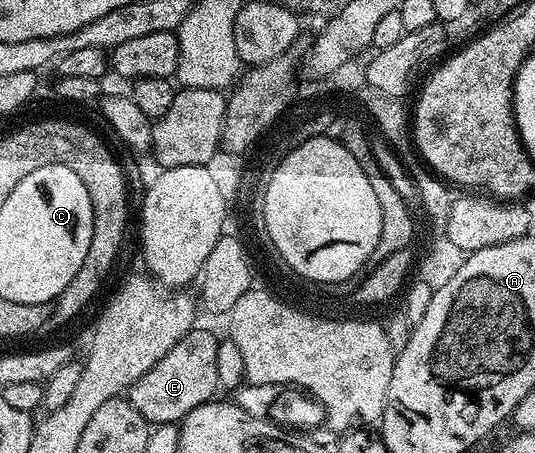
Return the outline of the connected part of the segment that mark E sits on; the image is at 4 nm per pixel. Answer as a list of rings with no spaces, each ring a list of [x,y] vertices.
[[[194,326],[188,331],[167,354],[159,357],[139,381],[135,381],[127,389],[127,398],[139,413],[151,425],[180,424],[182,419],[191,413],[191,409],[199,409],[199,405],[210,402],[213,395],[219,391],[219,339],[213,336],[207,328]]]

